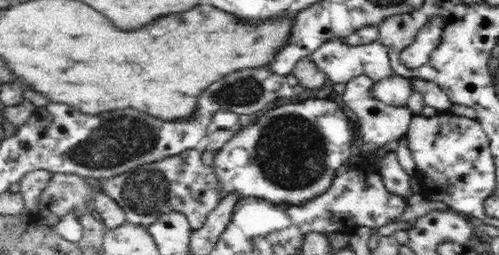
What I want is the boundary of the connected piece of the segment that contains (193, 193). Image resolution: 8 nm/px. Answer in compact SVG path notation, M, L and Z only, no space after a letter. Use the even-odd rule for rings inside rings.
M201 148L196 150L188 150L175 156L162 158L157 162L142 164L133 170L124 172L123 174L114 176L108 180L99 181L99 191L106 192L110 198L114 199L118 205L121 205L125 212L126 220L133 225L150 226L156 223L156 220L170 211L182 213L189 222L193 231L198 231L204 227L208 215L216 209L223 199L220 194L220 186L213 166L206 165L201 160Z

